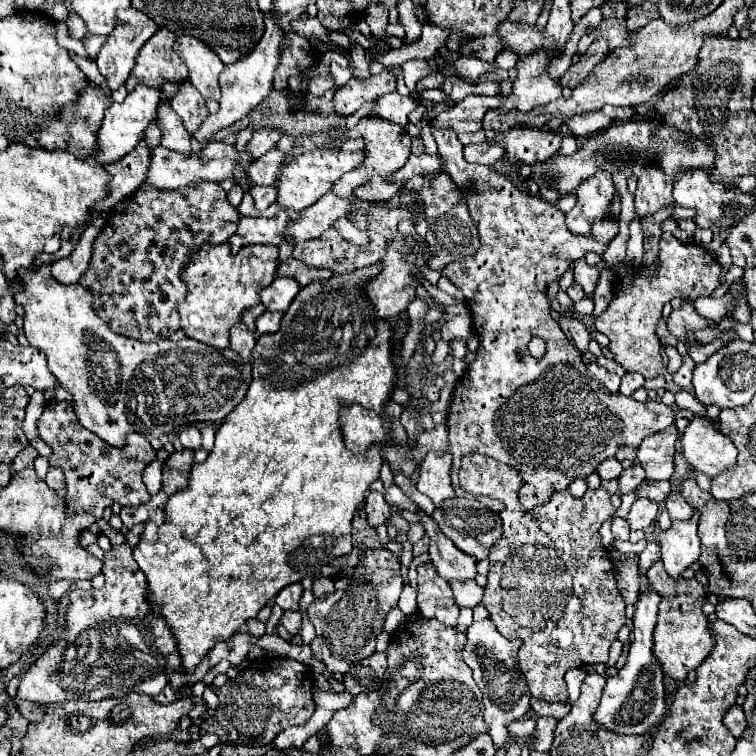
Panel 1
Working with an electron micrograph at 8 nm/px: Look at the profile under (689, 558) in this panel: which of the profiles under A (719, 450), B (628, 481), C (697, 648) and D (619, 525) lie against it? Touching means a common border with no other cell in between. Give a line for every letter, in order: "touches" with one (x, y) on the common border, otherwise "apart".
A: apart
B: apart
C: touches (667, 574)
D: apart

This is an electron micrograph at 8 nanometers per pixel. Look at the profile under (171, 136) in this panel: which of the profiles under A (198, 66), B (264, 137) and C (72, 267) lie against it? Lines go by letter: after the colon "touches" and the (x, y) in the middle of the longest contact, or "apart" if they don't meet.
A: apart
B: apart
C: apart

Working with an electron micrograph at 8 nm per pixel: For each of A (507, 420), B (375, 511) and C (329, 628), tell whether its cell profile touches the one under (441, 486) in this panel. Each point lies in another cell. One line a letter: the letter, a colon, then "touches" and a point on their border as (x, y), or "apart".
A: touches (449, 472)
B: apart
C: apart

